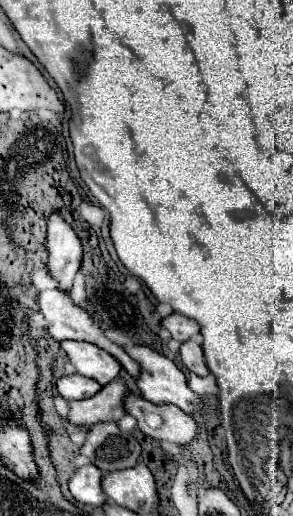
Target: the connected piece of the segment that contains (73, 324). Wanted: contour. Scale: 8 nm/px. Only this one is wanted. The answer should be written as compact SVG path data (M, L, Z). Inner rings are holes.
M46 289L46 291L40 291L40 293L38 293L38 311L40 311L40 313L44 315L44 319L48 321L46 331L50 333L52 339L56 339L56 341L62 341L62 339L80 339L80 341L94 343L94 345L102 347L104 351L108 351L110 355L114 355L114 357L122 363L122 367L124 367L132 377L138 375L138 371L140 371L138 365L124 353L124 349L118 347L116 343L112 343L110 339L106 339L104 333L100 331L100 327L92 323L90 315L88 315L84 309L80 309L78 305L74 305L74 301L72 301L68 295L64 295L64 291L58 291L58 289Z

